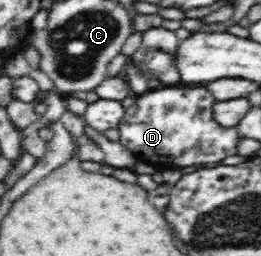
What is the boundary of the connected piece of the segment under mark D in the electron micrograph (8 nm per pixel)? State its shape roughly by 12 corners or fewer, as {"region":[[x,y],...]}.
{"region":[[208,87],[136,96],[119,142],[158,169],[220,163],[242,134]]}

